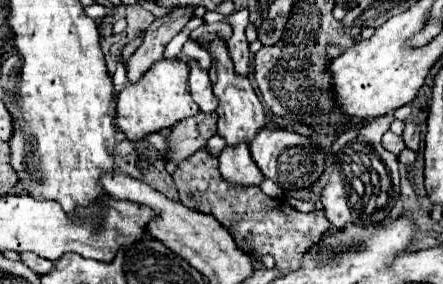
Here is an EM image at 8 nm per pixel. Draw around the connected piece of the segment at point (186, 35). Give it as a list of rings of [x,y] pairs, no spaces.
[[[193,16],[182,31],[168,43],[163,57],[168,59],[176,57],[181,52],[184,43],[190,38],[191,32],[200,25],[202,25],[202,18]]]

